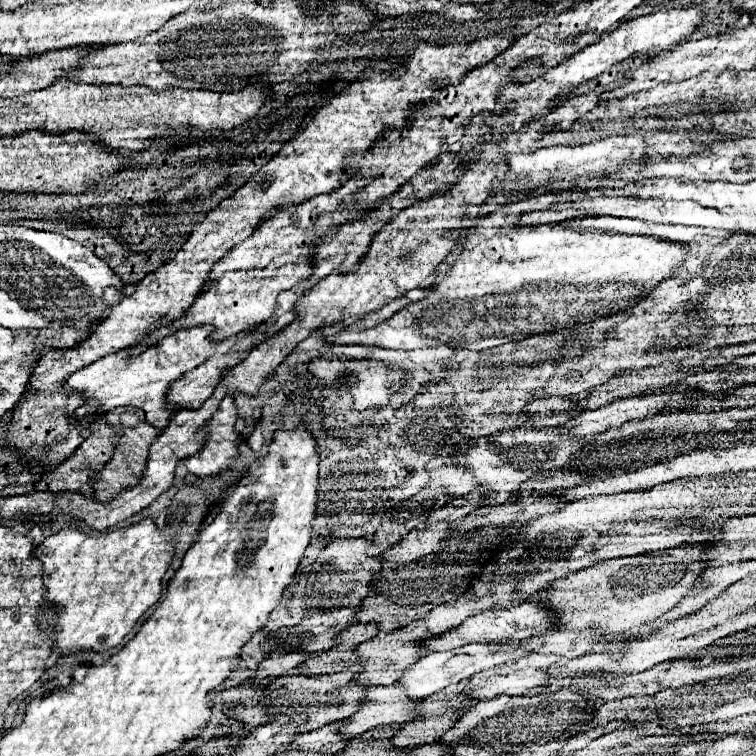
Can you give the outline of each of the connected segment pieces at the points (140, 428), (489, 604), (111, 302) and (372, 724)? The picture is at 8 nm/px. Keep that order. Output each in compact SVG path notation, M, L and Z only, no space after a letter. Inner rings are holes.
M115 408L111 412L101 414L101 418L111 428L117 430L117 442L115 442L115 452L113 452L111 460L95 472L95 478L93 478L91 486L95 490L95 498L109 500L109 498L117 496L123 488L135 486L139 482L141 472L143 472L143 464L147 460L147 450L149 450L151 442L157 438L157 430L151 424L147 424L143 412L131 410L131 408Z
M485 596L479 600L467 600L467 602L457 602L457 604L441 604L435 606L427 616L431 616L431 634L433 632L443 632L451 626L459 626L467 616L473 616L475 612L481 610L495 610L495 598Z
M109 286L103 292L103 298L105 298L105 306L107 308L113 308L115 304L119 304L123 300L123 290L121 288L115 288L115 286Z
M375 686L367 690L367 696L359 702L357 710L351 718L341 720L339 734L345 738L359 736L367 730L395 724L395 722L409 722L415 718L413 708L417 700L405 696L403 688L399 686Z

